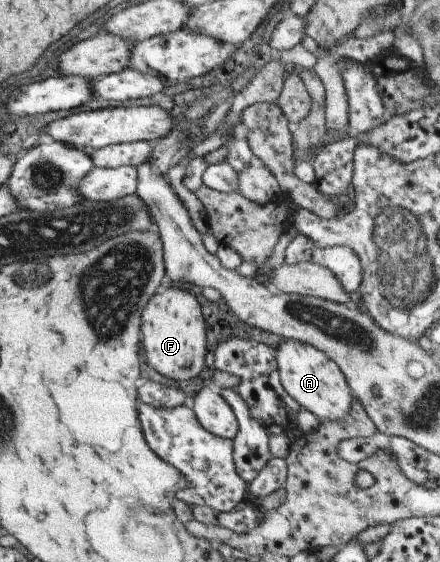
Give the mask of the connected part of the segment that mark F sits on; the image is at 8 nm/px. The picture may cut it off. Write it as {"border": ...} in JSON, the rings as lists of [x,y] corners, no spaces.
{"border":[[[182,286],[155,293],[141,315],[141,342],[146,364],[174,381],[191,380],[203,371],[206,359],[206,324],[196,295]]]}

